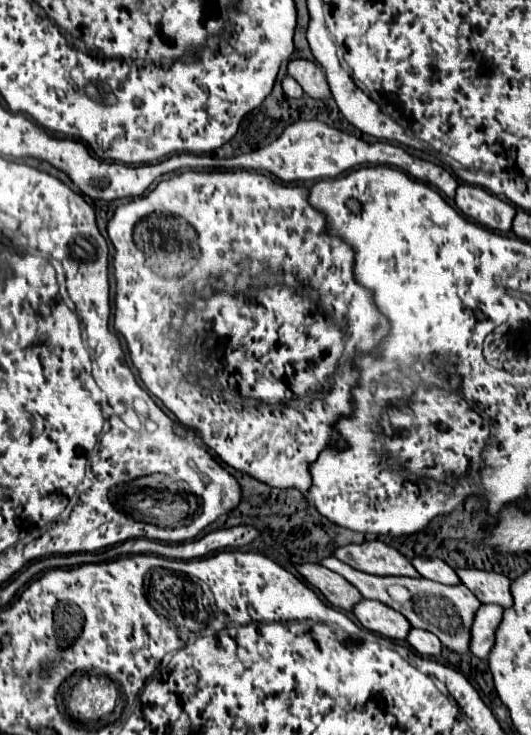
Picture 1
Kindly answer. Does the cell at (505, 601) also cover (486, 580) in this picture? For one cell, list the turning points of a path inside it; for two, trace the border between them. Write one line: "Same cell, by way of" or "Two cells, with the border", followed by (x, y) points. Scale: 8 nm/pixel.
Same cell, by way of (498, 589)

